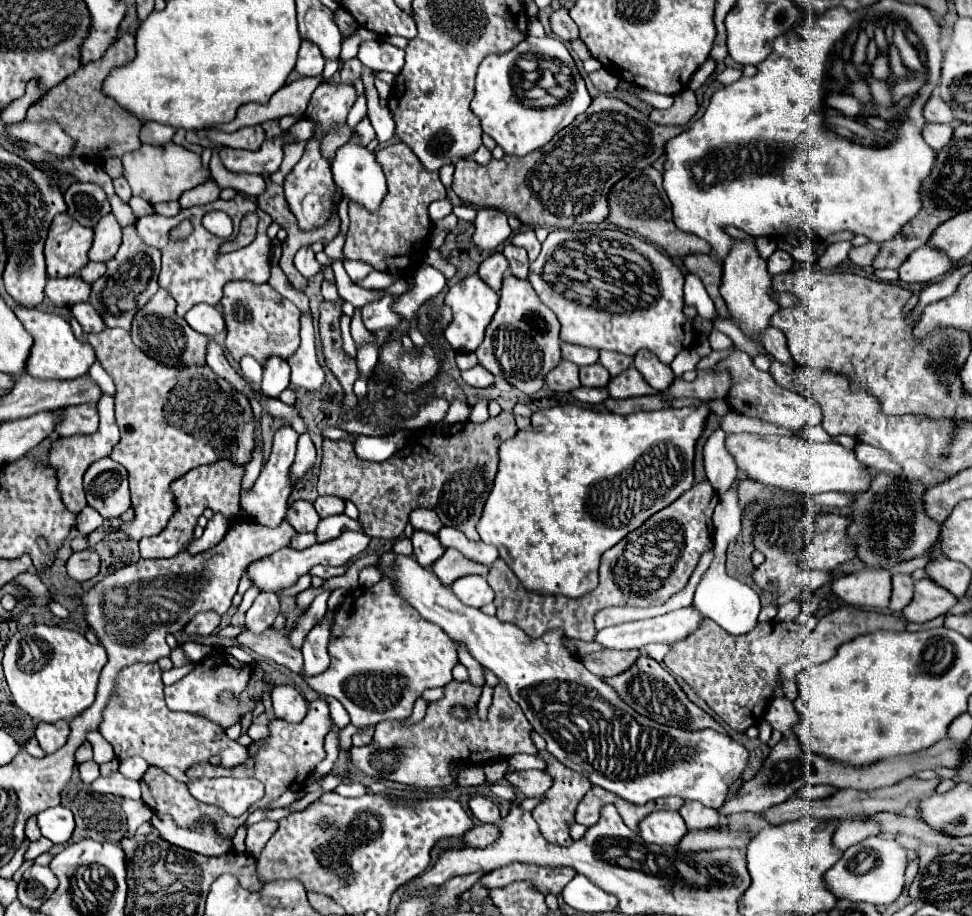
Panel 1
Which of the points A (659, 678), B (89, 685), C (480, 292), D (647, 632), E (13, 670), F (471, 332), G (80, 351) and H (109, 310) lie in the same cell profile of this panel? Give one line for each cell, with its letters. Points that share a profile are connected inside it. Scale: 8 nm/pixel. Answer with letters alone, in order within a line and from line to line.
A
B E
C F
D
G
H

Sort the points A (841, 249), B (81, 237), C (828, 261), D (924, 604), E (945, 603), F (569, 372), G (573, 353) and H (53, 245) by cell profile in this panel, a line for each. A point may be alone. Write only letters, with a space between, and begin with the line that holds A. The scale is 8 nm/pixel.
A C
B H
D E
F
G

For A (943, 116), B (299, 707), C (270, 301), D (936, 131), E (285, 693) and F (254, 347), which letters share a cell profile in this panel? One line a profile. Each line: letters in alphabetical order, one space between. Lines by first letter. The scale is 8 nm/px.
A
B E
C F
D

